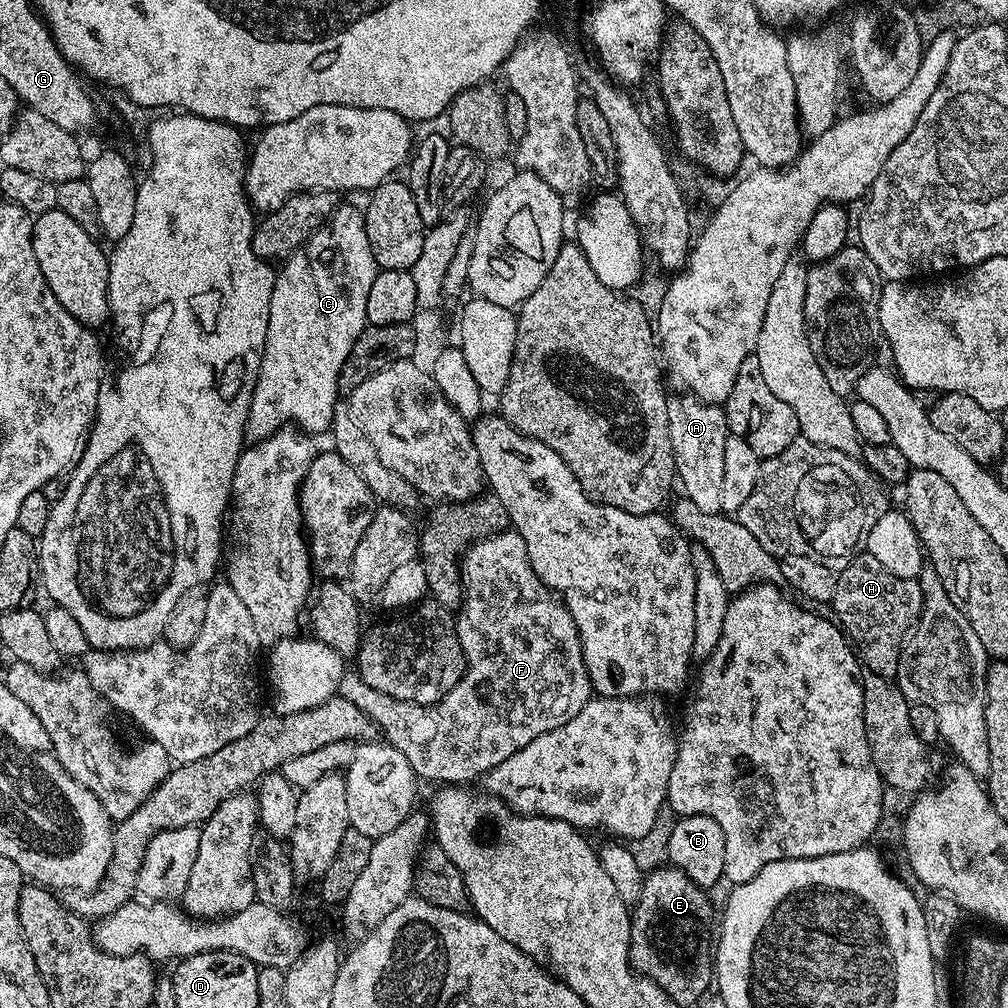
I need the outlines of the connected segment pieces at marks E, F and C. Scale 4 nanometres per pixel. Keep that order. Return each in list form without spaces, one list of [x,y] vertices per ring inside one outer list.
[[[661,866],[649,871],[644,877],[641,897],[635,902],[630,915],[630,950],[628,961],[641,976],[648,976],[674,1002],[681,1006],[692,1004],[704,991],[714,984],[714,920],[709,893],[700,888],[682,870]]]
[[[505,530],[482,538],[474,544],[469,544],[465,548],[463,556],[460,557],[460,582],[462,603],[455,613],[454,619],[456,633],[464,651],[465,669],[464,677],[456,683],[454,690],[447,692],[437,704],[415,704],[398,698],[390,698],[390,694],[382,694],[382,690],[374,690],[374,686],[368,686],[366,682],[362,682],[360,673],[355,670],[345,671],[338,689],[339,696],[358,706],[358,709],[362,710],[366,717],[376,724],[383,739],[402,752],[403,757],[410,762],[410,766],[421,781],[437,780],[435,783],[440,786],[464,786],[469,782],[479,781],[487,772],[494,770],[494,766],[498,766],[498,762],[506,762],[506,758],[510,758],[510,754],[522,750],[522,746],[534,742],[534,738],[538,738],[550,730],[558,730],[558,726],[566,726],[566,722],[570,722],[570,718],[574,718],[574,714],[578,714],[578,710],[582,710],[582,706],[586,706],[586,702],[593,699],[594,696],[592,683],[586,670],[586,662],[582,658],[582,642],[578,630],[574,626],[574,618],[570,618],[570,610],[564,601],[540,581],[538,574],[534,574],[534,566],[530,566],[530,558],[526,554],[526,542],[522,542],[519,532]]]
[[[341,203],[332,217],[297,252],[283,261],[282,267],[270,298],[266,346],[248,411],[246,436],[252,442],[264,440],[285,426],[295,426],[308,434],[327,433],[331,429],[332,415],[338,403],[338,374],[342,374],[342,366],[346,358],[350,358],[354,342],[358,342],[369,325],[366,298],[378,271],[370,250],[370,238],[366,238],[363,211],[352,204]]]

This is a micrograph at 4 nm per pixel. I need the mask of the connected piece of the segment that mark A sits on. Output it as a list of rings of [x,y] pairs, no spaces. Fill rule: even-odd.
[[[672,394],[668,398],[668,421],[676,479],[679,487],[684,487],[684,492],[688,495],[685,496],[687,503],[706,514],[720,512],[726,438],[730,435],[723,407],[708,404],[691,394]]]

